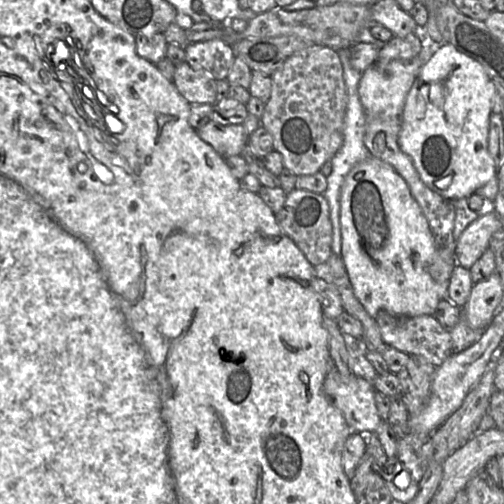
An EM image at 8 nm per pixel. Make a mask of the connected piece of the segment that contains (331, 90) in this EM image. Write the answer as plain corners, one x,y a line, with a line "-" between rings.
311,45
290,56
271,80
271,95
260,124
272,135
273,150
281,154
284,168
295,176
317,173
343,144
348,97
338,51

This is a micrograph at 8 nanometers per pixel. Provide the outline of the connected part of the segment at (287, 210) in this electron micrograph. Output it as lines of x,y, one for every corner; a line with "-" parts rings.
294,188
287,193
284,206
275,214
283,232
296,244
313,266
325,263
332,254
332,224
329,204
323,194

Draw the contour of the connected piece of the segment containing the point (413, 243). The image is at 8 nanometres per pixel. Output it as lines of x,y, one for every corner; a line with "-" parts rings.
368,156
365,160
357,163
348,172
341,186
340,227
342,241
340,256
344,261
354,294
370,316
376,318
381,311
385,311
394,316
402,317
415,317
435,314
439,302
446,296
449,284
436,282
428,272
428,266
434,253
436,252
436,239
429,227
425,216
421,211
419,204
413,198
407,182
390,164
376,157

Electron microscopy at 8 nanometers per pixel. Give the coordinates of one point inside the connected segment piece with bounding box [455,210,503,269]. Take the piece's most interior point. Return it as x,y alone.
475,239

